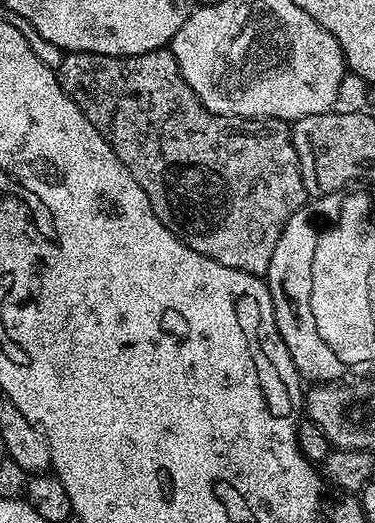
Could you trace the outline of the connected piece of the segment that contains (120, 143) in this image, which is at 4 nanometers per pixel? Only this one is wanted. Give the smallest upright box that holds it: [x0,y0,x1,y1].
[55,47,307,277]

